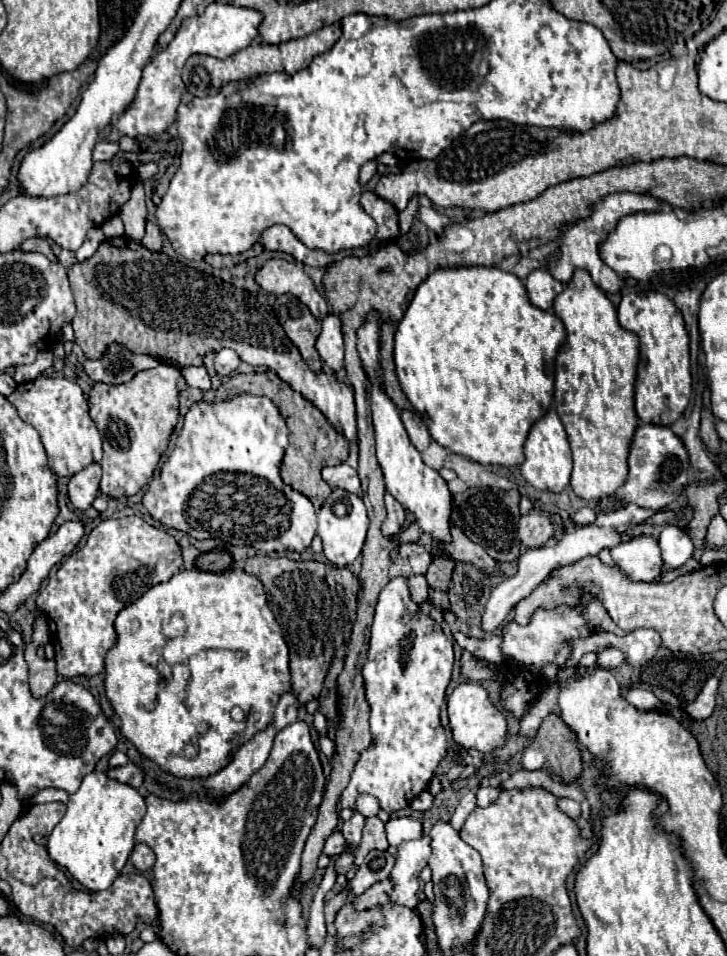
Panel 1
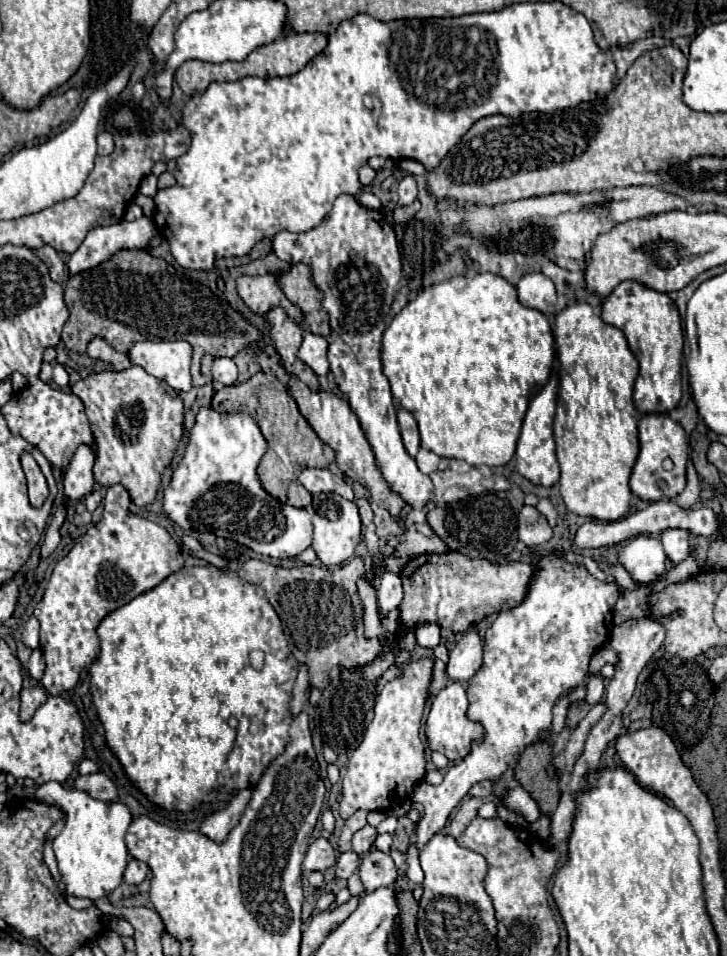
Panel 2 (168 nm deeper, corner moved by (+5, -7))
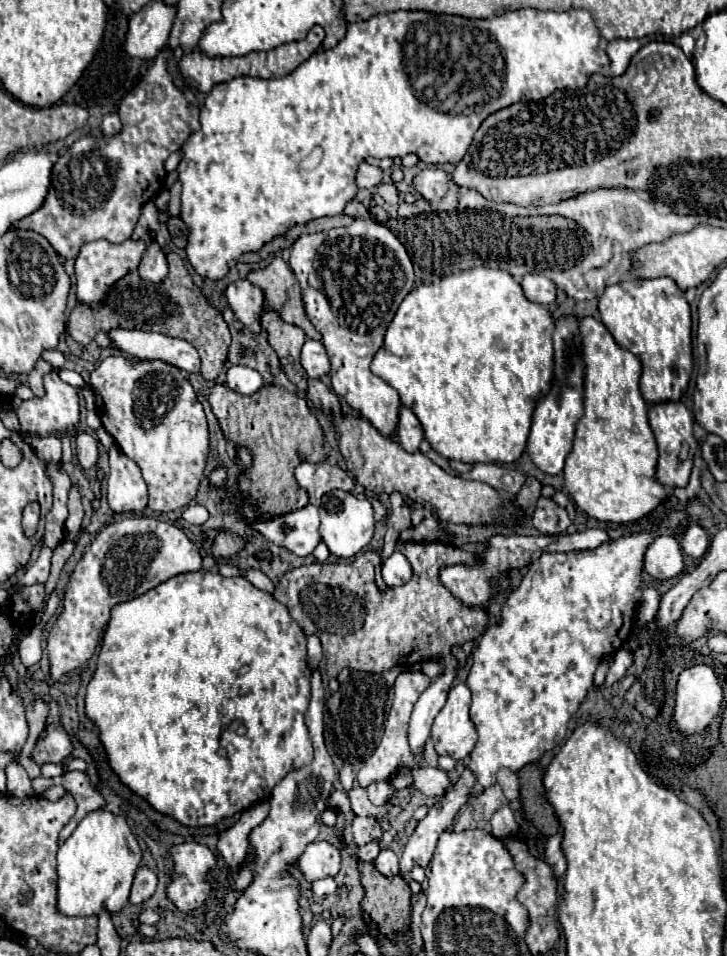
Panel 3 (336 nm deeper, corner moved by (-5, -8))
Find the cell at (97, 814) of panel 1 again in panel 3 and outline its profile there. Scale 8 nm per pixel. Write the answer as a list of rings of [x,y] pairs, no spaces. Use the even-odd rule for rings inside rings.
[[[103,808],[89,812],[79,822],[79,828],[71,834],[71,838],[59,848],[59,854],[57,854],[57,874],[59,874],[57,908],[65,916],[91,916],[91,914],[99,914],[103,908],[107,908],[109,912],[119,912],[129,898],[131,882],[139,868],[139,862],[141,862],[141,848],[135,840],[135,834],[131,832],[125,816],[115,816]]]

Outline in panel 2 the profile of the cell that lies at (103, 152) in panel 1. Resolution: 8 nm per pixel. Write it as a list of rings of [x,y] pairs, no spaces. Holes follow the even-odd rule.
[[[103,131],[97,135],[97,153],[99,155],[111,155],[113,153],[113,137],[109,131]]]

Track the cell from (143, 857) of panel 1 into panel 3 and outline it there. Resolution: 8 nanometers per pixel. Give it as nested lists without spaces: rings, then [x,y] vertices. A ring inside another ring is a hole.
[[[141,866],[141,868],[137,870],[137,874],[135,874],[129,900],[131,900],[133,904],[141,904],[141,902],[145,902],[145,900],[149,900],[149,898],[153,896],[155,888],[157,888],[157,874],[155,874],[151,868]]]

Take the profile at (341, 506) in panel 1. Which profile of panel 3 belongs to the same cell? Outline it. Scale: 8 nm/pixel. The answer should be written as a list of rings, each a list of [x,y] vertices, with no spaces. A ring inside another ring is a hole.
[[[333,490],[331,494],[323,496],[319,514],[321,514],[321,528],[319,528],[321,538],[327,544],[329,552],[337,558],[351,558],[351,556],[359,554],[361,548],[367,546],[373,538],[375,520],[373,520],[373,508],[371,508],[369,500],[359,500],[349,492]]]

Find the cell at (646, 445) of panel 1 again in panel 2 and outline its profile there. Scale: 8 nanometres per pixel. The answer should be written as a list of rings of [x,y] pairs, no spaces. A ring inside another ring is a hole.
[[[647,413],[639,419],[639,443],[641,443],[641,451],[629,481],[631,491],[645,501],[659,501],[661,497],[669,497],[669,499],[677,497],[685,489],[685,467],[689,457],[685,429],[677,421],[673,421],[667,413]],[[667,457],[673,461],[671,471],[663,467],[663,461]]]

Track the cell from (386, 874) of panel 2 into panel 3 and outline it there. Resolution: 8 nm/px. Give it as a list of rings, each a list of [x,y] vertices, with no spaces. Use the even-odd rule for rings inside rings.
[[[381,850],[379,856],[375,858],[373,866],[383,874],[383,876],[399,876],[399,858],[393,850]]]

